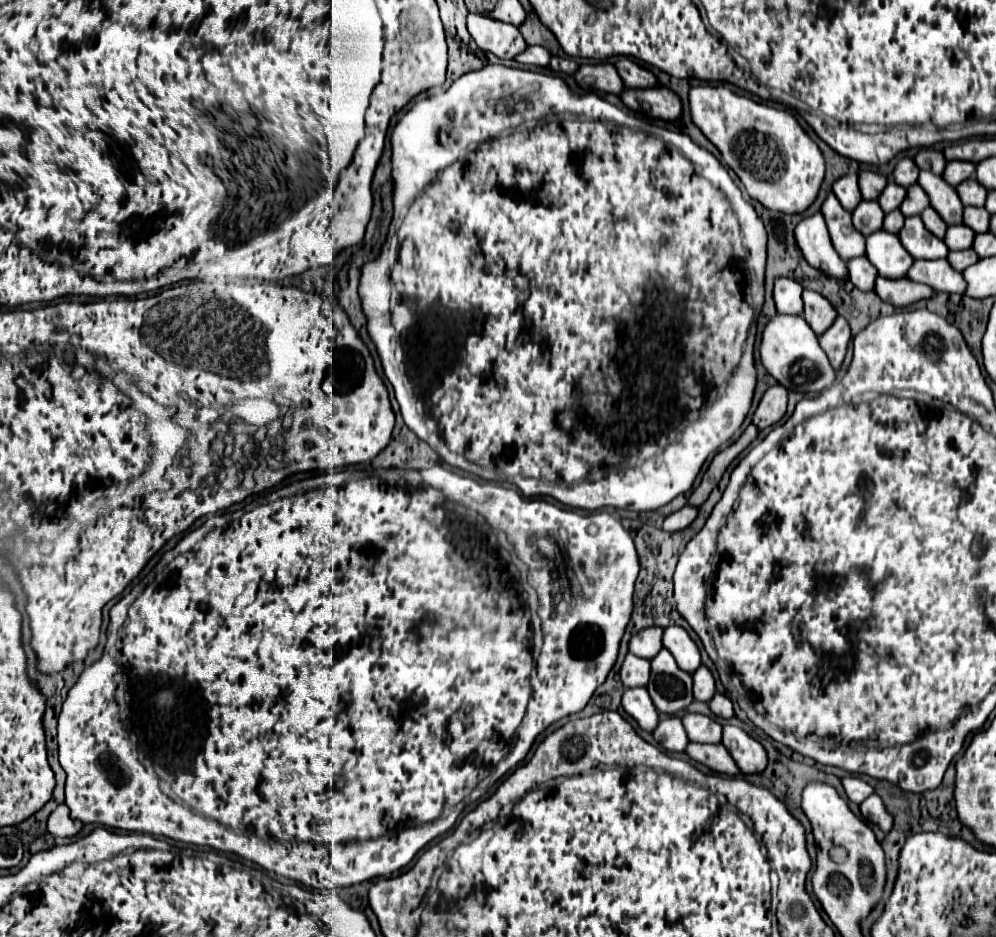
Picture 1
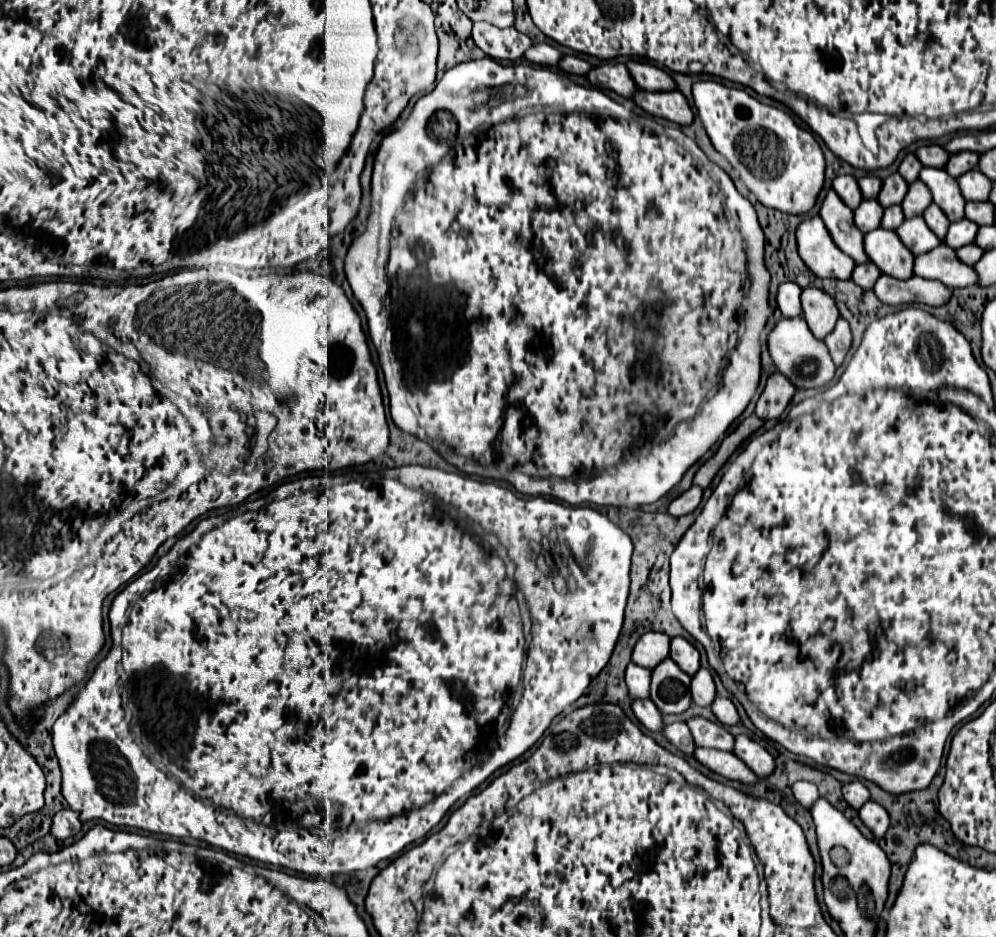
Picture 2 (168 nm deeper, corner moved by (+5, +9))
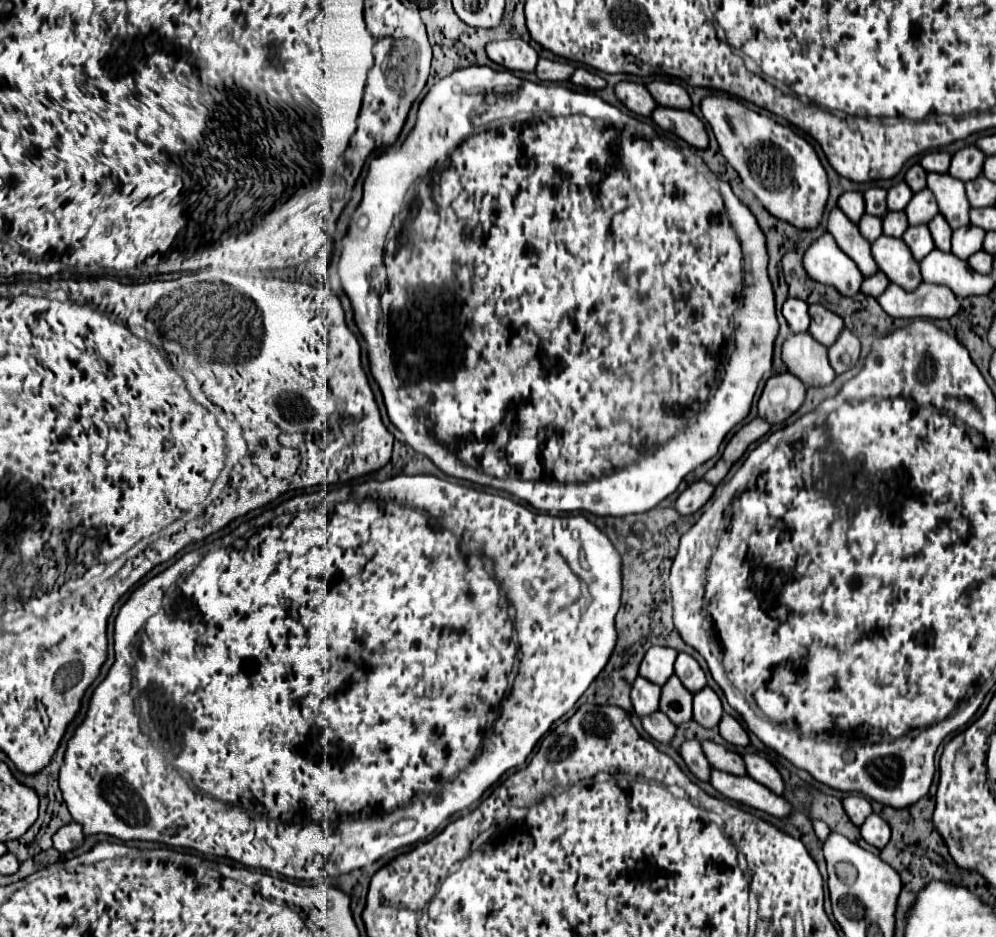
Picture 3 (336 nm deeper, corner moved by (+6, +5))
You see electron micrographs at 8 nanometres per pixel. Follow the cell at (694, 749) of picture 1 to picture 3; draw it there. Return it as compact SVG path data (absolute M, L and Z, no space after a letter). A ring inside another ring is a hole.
M711 769L711 779L709 781L725 797L729 797L733 801L739 801L743 805L755 807L759 811L765 811L769 815L785 817L791 811L791 805L783 797L771 793L767 787L753 781L749 775L737 777L737 775L719 771L719 769Z

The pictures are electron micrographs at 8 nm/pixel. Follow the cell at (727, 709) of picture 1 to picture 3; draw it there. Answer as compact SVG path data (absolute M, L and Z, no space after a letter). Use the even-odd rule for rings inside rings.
M723 713L717 729L719 729L721 737L723 737L725 741L733 743L733 745L747 745L747 743L749 743L747 731L745 731L745 729L741 727L741 723L739 723L735 717L731 717L729 713Z

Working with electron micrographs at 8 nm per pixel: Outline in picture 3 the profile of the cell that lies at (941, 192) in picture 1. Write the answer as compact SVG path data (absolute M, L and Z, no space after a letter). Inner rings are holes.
M927 173L927 187L933 191L939 213L947 219L951 229L969 225L969 201L961 181L947 173Z

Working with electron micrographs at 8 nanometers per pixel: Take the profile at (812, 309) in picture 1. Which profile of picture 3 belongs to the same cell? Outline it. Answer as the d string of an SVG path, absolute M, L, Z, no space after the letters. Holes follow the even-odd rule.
M809 305L809 315L811 315L809 333L825 347L833 345L845 327L841 317L837 317L837 313L825 309L823 305Z

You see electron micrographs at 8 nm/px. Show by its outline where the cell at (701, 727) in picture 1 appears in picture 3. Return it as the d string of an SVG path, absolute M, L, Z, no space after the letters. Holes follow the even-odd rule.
M701 741L701 747L703 747L703 753L707 757L707 761L715 767L715 769L721 769L721 771L727 771L727 773L733 773L733 775L745 775L745 765L743 765L743 757L733 751L733 749L727 749L725 745L719 745L715 741Z

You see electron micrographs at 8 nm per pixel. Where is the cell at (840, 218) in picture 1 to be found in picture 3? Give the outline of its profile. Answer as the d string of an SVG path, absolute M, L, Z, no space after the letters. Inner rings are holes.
M833 207L829 213L829 223L827 223L827 231L835 237L839 249L849 255L859 271L869 277L873 273L877 273L877 263L871 257L871 245L869 241L865 241L857 229L857 225L853 221L849 221L845 217L845 213L841 213L839 207Z

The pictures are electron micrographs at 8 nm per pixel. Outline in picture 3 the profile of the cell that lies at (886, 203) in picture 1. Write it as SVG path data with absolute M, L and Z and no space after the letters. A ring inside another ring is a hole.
M901 181L897 185L893 185L889 191L887 191L887 209L889 211L903 211L911 199L911 189Z

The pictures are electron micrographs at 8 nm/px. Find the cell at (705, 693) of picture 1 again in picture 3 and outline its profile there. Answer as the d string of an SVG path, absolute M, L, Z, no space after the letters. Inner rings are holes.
M709 685L693 693L693 719L697 723L701 723L703 727L717 727L721 715L723 715L721 701Z

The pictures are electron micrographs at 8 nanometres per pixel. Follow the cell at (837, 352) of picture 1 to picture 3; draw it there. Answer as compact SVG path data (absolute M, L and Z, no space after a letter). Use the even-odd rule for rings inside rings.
M843 329L839 339L829 347L829 363L835 369L835 373L839 375L851 369L859 359L859 351L861 351L859 339L849 329Z

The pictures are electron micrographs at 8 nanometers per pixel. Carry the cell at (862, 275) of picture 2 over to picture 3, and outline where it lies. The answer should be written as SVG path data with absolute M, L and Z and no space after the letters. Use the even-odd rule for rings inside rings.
M877 271L875 275L871 275L871 277L865 277L865 279L863 279L863 283L861 283L861 293L871 295L871 297L879 297L879 295L885 291L885 287L887 287L887 285L889 285L887 275L885 275L885 273L881 273L881 271Z

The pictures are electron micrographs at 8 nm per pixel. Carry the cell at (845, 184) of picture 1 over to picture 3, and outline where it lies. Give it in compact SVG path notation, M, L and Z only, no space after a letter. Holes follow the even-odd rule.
M845 191L839 201L837 201L837 207L853 221L853 223L859 223L861 215L865 213L865 203L863 203L863 195L857 193L857 191Z

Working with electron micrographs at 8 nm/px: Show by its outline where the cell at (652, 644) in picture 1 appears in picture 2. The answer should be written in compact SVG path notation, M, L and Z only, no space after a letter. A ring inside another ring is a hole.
M646 633L634 647L632 661L640 667L654 669L668 657L668 653L670 653L670 637L666 637L664 633Z

